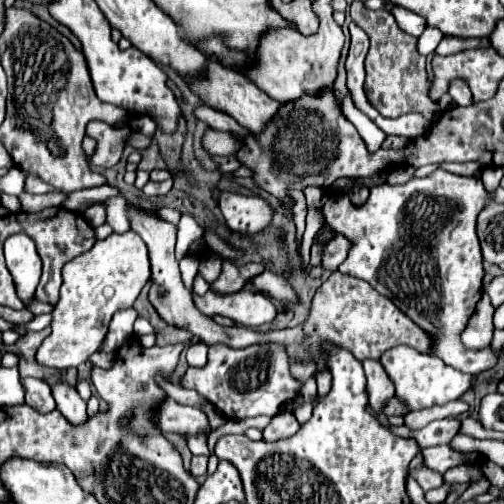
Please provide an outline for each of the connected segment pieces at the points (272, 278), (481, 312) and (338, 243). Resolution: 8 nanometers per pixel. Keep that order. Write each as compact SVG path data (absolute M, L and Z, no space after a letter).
M264 271L260 275L254 275L252 277L252 285L256 291L268 295L268 297L274 297L274 299L282 299L282 301L296 301L296 293L294 289L284 283L276 273L272 271Z
M484 293L476 305L476 311L468 319L466 329L460 333L464 347L468 347L472 351L480 351L492 343L492 333L494 333L492 315L494 315L494 307L490 305L488 295Z
M336 235L328 245L326 245L326 249L324 249L324 257L322 257L322 265L326 267L326 269L338 269L338 265L346 259L346 255L348 255L348 251L350 251L350 239L348 237L344 237L344 235Z

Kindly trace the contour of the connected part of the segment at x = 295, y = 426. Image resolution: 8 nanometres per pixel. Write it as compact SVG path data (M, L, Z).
M282 413L276 415L270 425L264 429L264 439L266 441L278 441L278 439L288 439L300 429L298 419L292 413Z

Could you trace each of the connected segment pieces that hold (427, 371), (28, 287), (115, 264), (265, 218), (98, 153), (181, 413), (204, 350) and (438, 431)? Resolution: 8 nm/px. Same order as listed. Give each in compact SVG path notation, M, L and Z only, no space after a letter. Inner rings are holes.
M398 345L398 347L388 349L380 357L380 363L382 363L384 371L388 373L388 377L392 379L392 383L396 387L396 397L404 405L408 405L408 409L412 409L412 411L432 407L432 405L446 405L450 401L456 401L472 385L472 375L466 375L466 373L446 365L436 355L422 355L420 351L406 347L406 345Z
M22 233L8 237L4 243L4 255L6 255L6 265L14 277L20 299L26 301L32 313L50 313L52 307L48 303L40 303L32 299L34 287L38 285L38 279L40 279L40 257L30 237Z
M133 231L112 233L104 241L96 241L90 251L66 263L62 269L62 279L60 299L52 311L52 333L36 351L36 361L54 369L78 367L88 361L106 337L112 315L118 309L132 307L138 293L150 279L146 245Z
M222 191L218 205L228 227L242 235L254 235L272 221L272 207L260 197Z
M103 121L88 123L86 135L97 141L96 151L88 157L90 165L112 167L122 157L122 143L128 137L128 129L119 129Z
M170 397L166 403L162 403L162 411L158 411L158 427L162 427L162 431L182 435L210 435L214 431L208 423L208 417L200 409L178 405Z
M198 341L198 343L190 345L190 347L188 347L188 351L186 351L188 365L202 367L202 363L206 363L206 355L208 355L208 345L206 345L204 341Z
M440 419L440 421L432 421L420 431L410 431L405 425L399 427L390 425L388 429L396 436L410 436L418 439L418 445L422 451L427 447L449 444L454 439L454 435L458 433L458 427L460 423L456 419Z

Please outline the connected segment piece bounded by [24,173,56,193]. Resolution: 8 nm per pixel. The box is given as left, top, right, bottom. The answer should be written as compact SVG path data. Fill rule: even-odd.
M24 173L24 175L26 175L26 193L50 193L50 191L56 191L48 183L42 183L38 177L28 175L28 173Z

